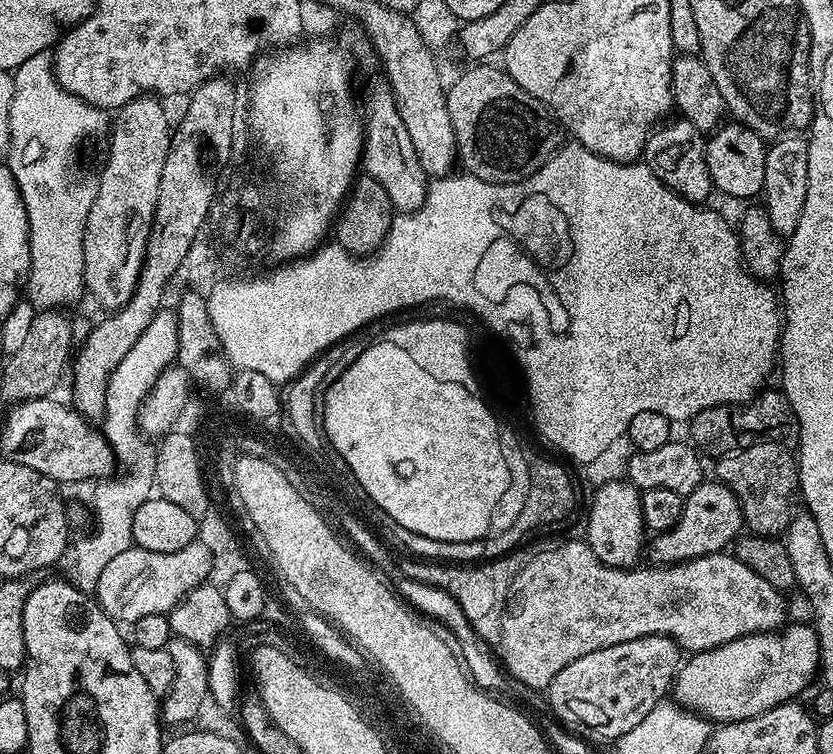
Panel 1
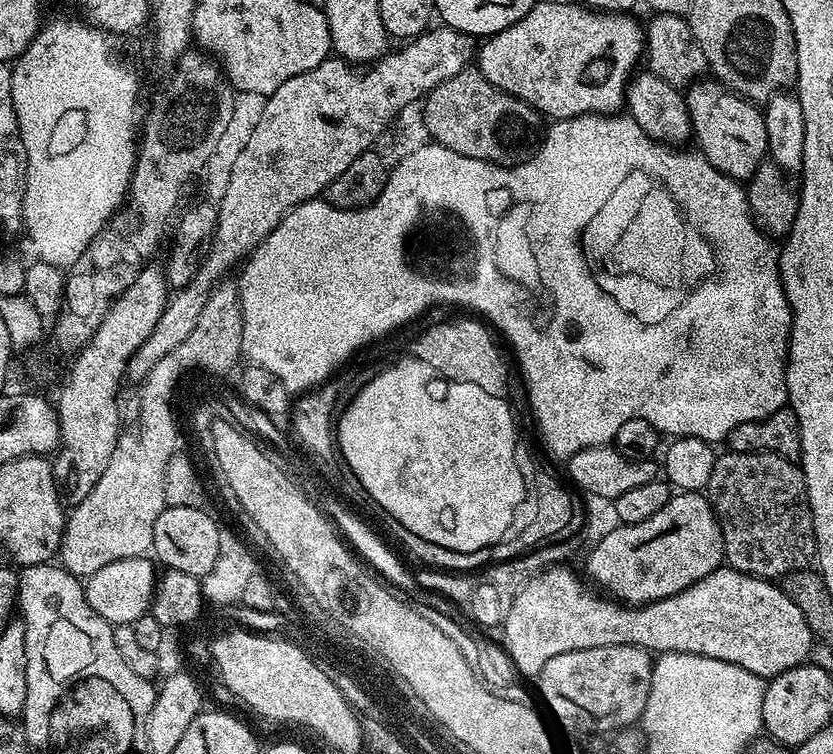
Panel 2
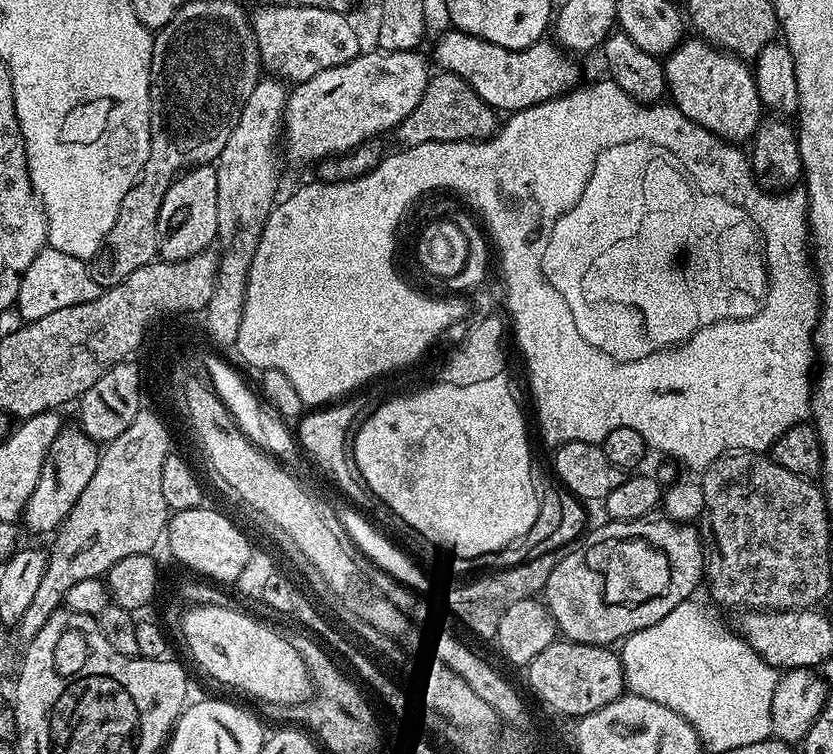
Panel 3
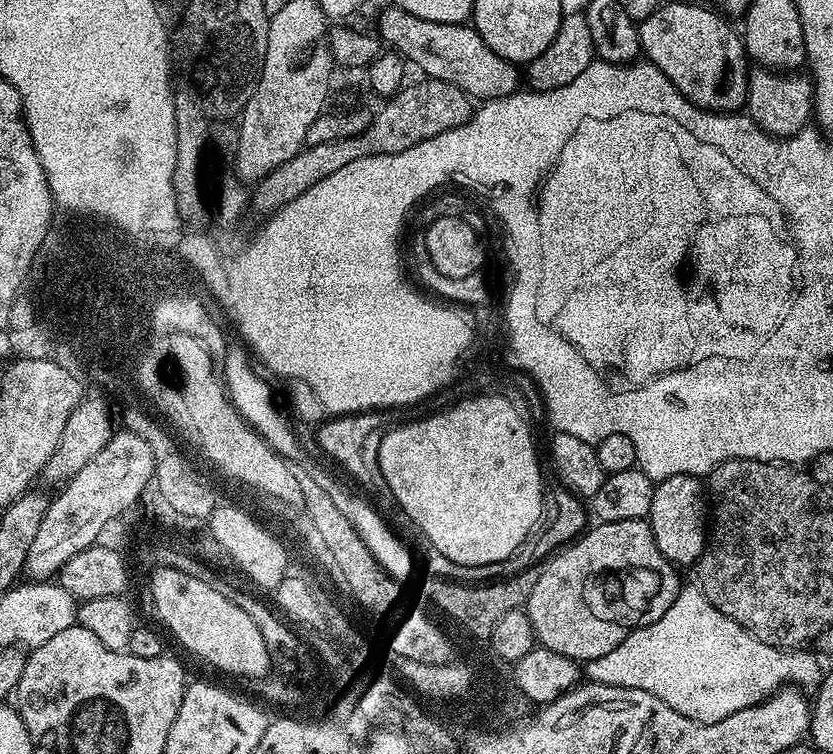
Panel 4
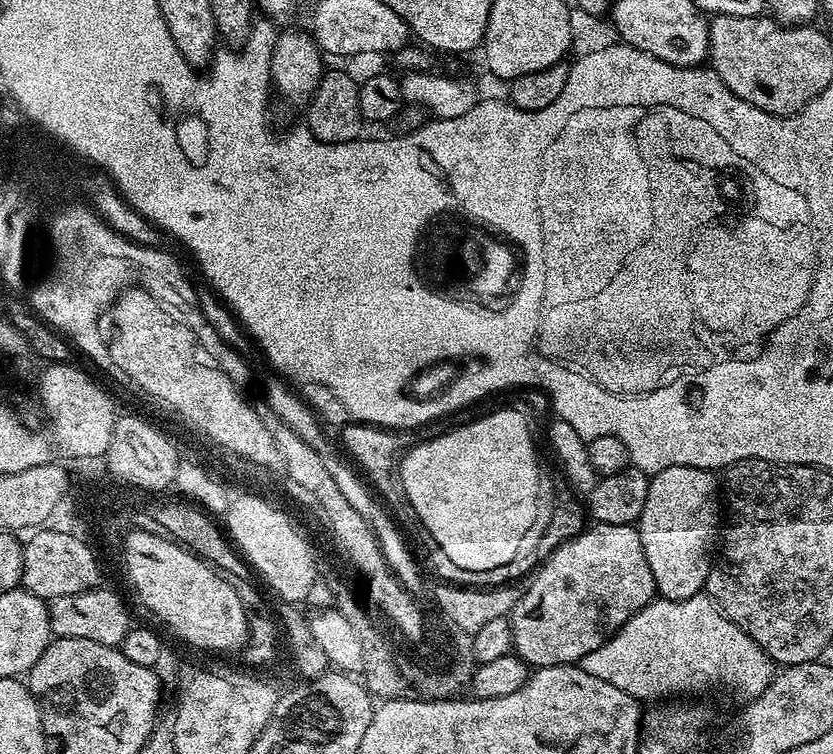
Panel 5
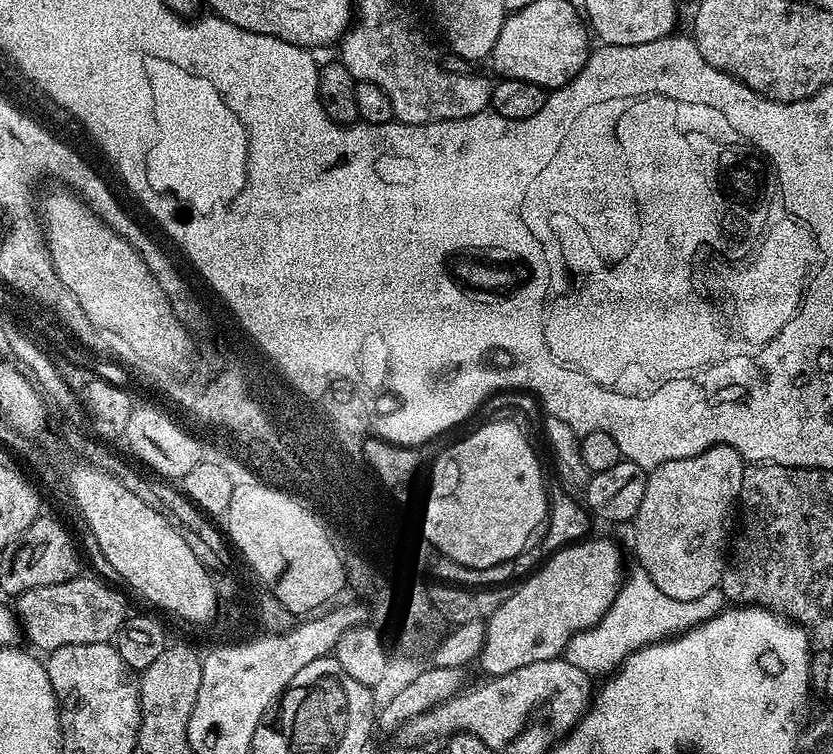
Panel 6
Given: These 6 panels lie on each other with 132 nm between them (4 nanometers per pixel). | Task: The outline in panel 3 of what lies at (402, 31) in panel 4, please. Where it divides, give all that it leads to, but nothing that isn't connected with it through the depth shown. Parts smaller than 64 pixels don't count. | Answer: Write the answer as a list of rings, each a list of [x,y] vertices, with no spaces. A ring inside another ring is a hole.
[[[447,30],[436,40],[436,60],[443,71],[462,78],[497,113],[521,112],[535,104],[571,92],[581,83],[573,57],[551,39],[539,40],[522,50],[510,50],[465,32]]]

